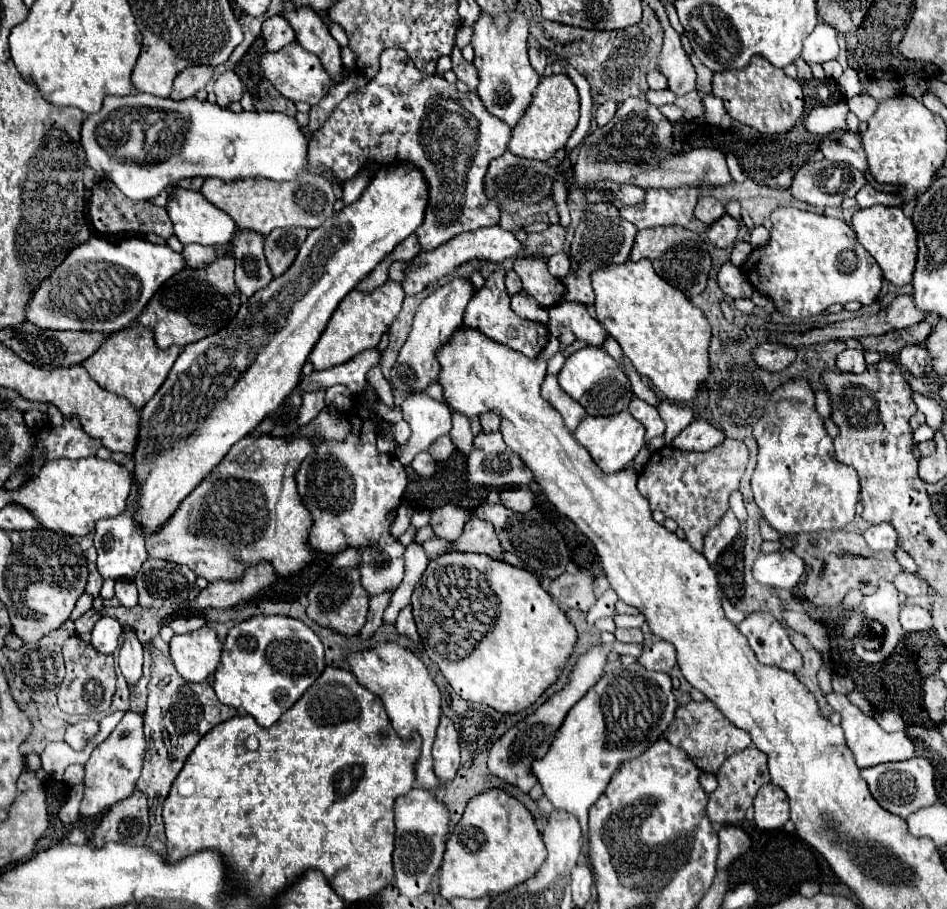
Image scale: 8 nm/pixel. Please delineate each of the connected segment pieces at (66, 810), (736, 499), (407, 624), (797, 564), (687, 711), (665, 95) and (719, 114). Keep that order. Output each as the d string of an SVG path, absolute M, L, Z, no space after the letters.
M72 786L67 799L58 814L59 819L64 824L73 824L79 819L79 807L83 799L83 787Z
M734 491L730 495L730 509L734 511L734 515L740 519L740 521L746 521L746 511L742 511L742 495L738 491Z
M406 605L400 611L400 615L396 619L396 629L398 629L400 635L406 635L410 641L418 641L420 639L418 631L416 631L416 625L414 625L414 619L412 619L412 607L410 605Z
M782 549L770 555L758 555L752 575L758 583L774 589L792 589L804 573L804 563L792 551Z
M690 701L688 705L680 705L676 711L676 719L666 729L664 737L676 747L684 747L684 751L690 755L690 759L696 763L696 767L700 767L706 773L716 773L730 755L740 749L750 747L750 743L752 743L750 735L746 731L734 727L732 723L728 723L728 719L724 715L720 715L720 711L716 709L716 705L712 701L704 701L704 703Z
M664 89L664 91L648 91L648 101L654 103L656 107L666 105L666 103L674 103L676 97L678 97L678 95L672 93L670 89Z
M712 93L702 97L702 109L704 109L704 121L712 127L718 129L730 129L730 125L734 123L734 119L728 115L724 101Z

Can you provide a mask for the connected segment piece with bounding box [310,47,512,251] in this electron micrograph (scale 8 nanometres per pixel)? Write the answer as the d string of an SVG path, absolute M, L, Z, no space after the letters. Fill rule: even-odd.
M392 47L380 55L380 69L362 89L346 95L328 121L312 133L310 163L324 165L348 181L364 163L414 163L428 185L424 223L416 229L418 245L434 251L456 235L498 225L500 203L488 199L484 177L494 157L508 149L510 127L484 111L476 93L460 93L440 75L422 75L404 49Z

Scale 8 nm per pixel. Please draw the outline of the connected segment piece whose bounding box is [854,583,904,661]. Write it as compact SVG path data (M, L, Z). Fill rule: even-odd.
M880 583L878 591L874 595L866 595L862 601L864 613L870 621L878 621L884 625L884 637L882 643L872 647L864 639L854 645L854 653L862 661L886 661L890 655L894 655L896 645L904 637L904 629L900 625L900 601L898 591L892 583Z

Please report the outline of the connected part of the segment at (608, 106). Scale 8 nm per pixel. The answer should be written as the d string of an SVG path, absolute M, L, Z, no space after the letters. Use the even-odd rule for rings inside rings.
M606 101L604 105L600 105L596 109L596 121L598 121L598 125L606 125L614 117L616 109L618 109L618 103L616 101Z

